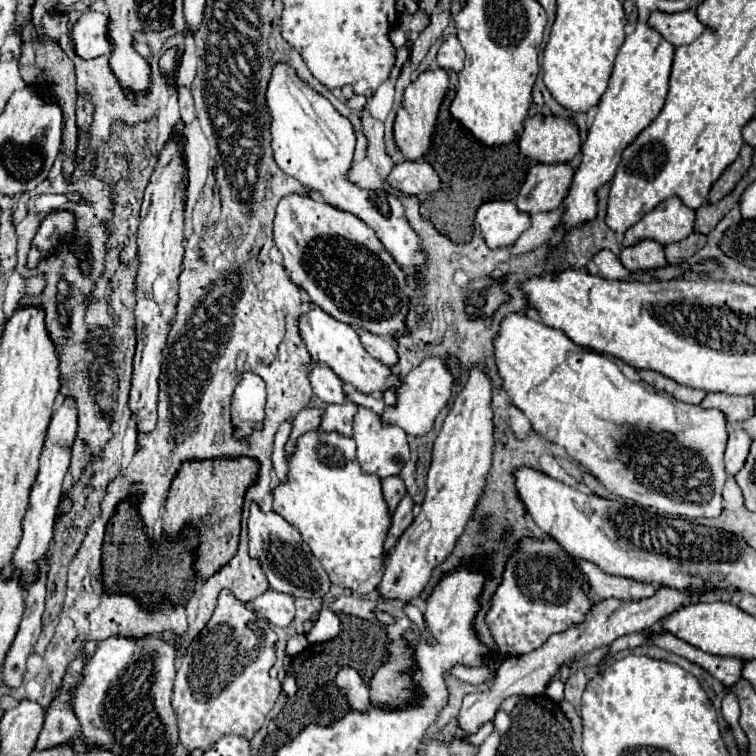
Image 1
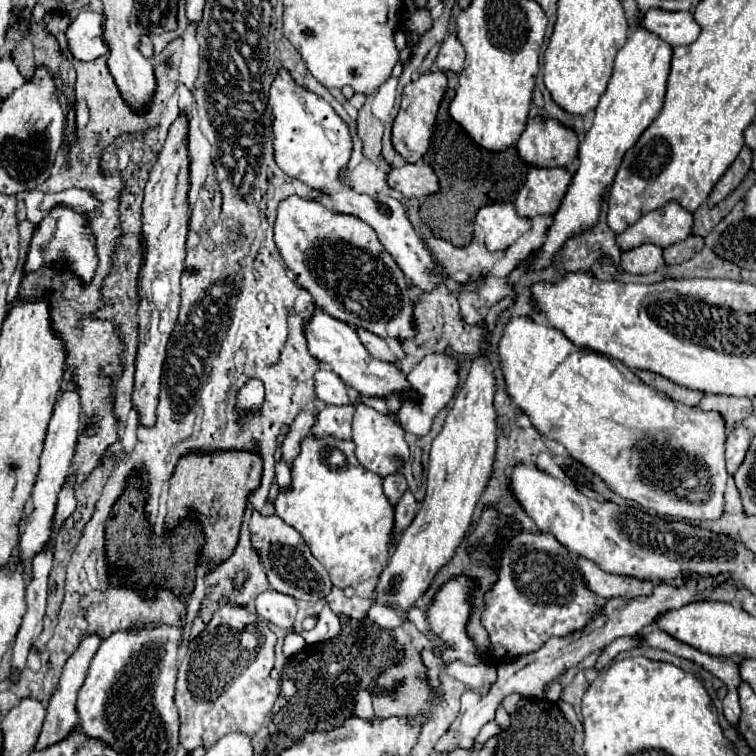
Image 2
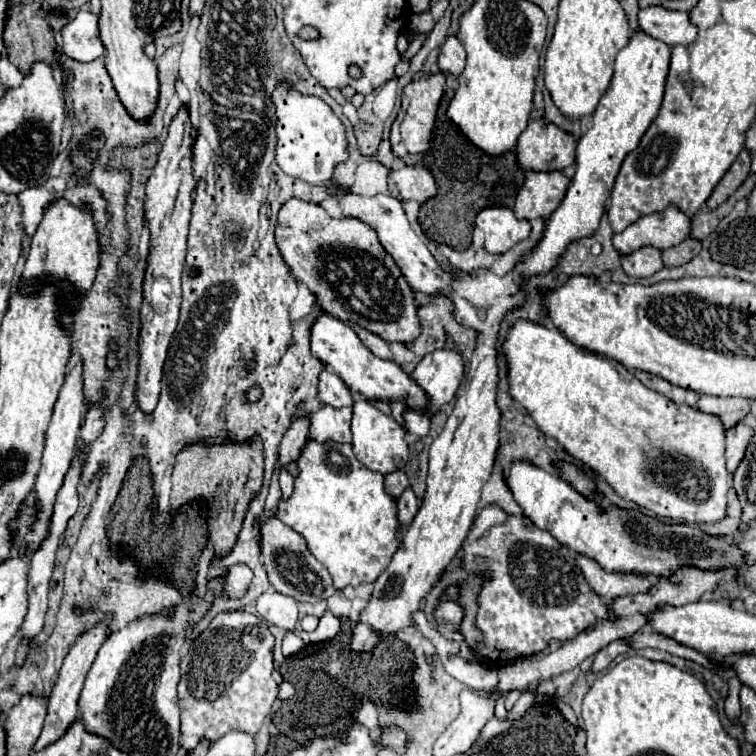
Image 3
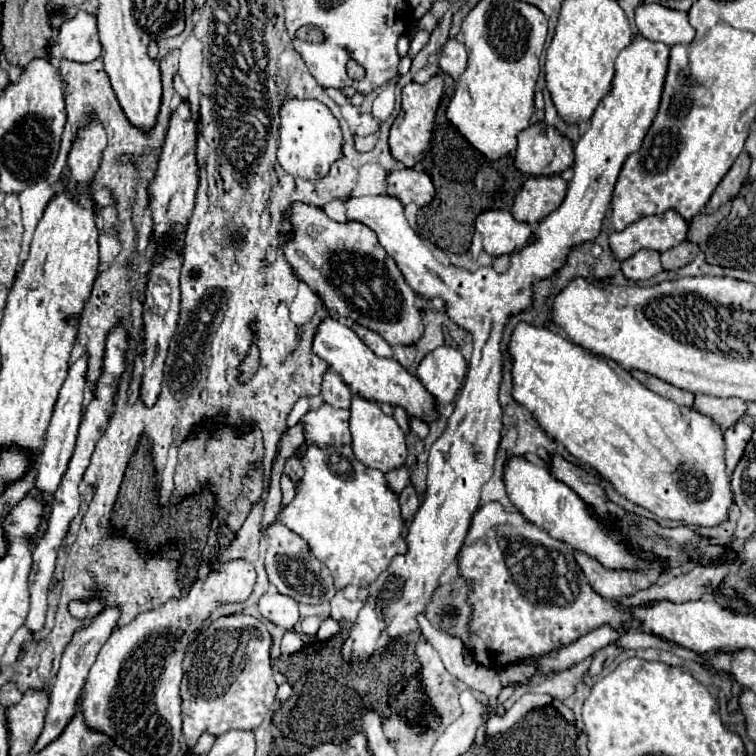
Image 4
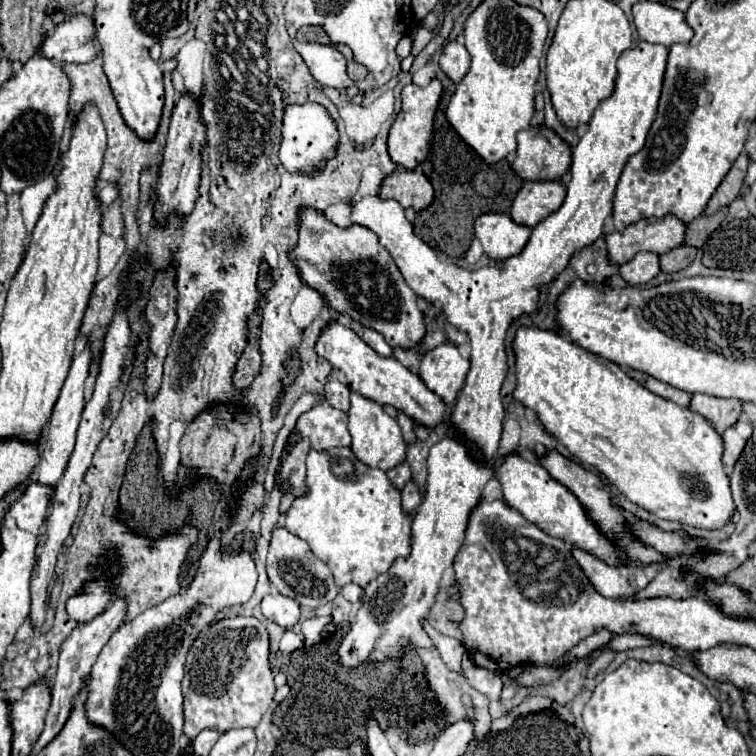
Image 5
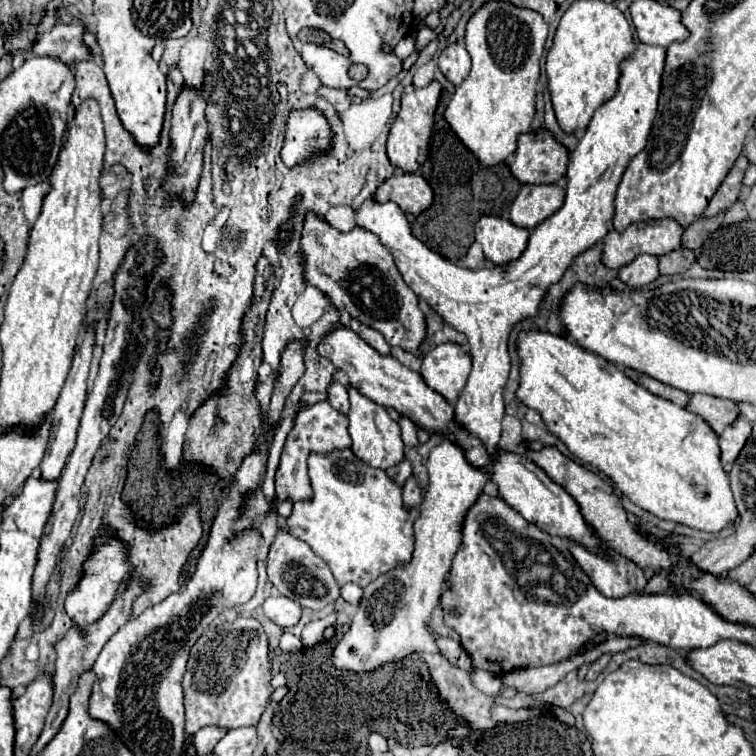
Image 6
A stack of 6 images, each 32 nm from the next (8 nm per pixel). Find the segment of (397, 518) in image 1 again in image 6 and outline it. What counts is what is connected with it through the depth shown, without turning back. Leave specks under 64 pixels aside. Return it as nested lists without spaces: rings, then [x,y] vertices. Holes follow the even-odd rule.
[[[410,476],[410,478],[404,482],[402,490],[404,490],[404,492],[402,492],[402,494],[404,494],[404,504],[406,504],[408,508],[420,506],[420,502],[422,502],[422,490],[420,490],[420,486],[418,486],[418,482],[416,482],[414,476]]]

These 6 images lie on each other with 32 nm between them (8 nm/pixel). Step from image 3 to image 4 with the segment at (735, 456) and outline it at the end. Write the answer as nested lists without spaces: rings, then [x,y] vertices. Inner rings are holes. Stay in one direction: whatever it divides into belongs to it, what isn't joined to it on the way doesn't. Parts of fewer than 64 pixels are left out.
[[[738,420],[732,428],[728,428],[724,432],[724,440],[726,440],[726,454],[724,454],[724,460],[726,460],[726,472],[732,474],[734,466],[738,464],[748,440],[752,436],[752,426],[748,426],[744,420]]]

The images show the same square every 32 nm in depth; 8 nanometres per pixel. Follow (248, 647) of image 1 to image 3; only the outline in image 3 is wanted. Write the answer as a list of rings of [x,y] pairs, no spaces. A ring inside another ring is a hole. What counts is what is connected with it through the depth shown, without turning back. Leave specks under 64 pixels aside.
[[[224,612],[218,614],[210,626],[194,638],[188,654],[182,660],[182,680],[178,684],[178,698],[182,710],[182,746],[194,750],[200,738],[216,742],[222,734],[242,730],[256,734],[262,720],[270,714],[270,708],[278,694],[278,684],[272,678],[272,648],[274,636],[270,634],[264,620],[246,612]]]

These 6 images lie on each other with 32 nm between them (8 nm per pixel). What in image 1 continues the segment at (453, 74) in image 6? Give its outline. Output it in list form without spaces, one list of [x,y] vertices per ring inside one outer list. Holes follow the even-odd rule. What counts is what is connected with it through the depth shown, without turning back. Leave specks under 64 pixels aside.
[[[450,34],[448,38],[442,40],[442,46],[438,50],[438,66],[442,70],[454,70],[460,72],[460,68],[464,66],[464,48],[460,46],[456,34]]]

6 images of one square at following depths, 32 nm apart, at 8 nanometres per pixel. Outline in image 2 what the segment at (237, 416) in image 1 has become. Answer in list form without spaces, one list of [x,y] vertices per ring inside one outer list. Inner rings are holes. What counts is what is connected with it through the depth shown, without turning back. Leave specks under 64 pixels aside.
[[[250,380],[240,392],[238,392],[238,406],[244,410],[258,410],[264,400],[264,390],[260,380]]]

